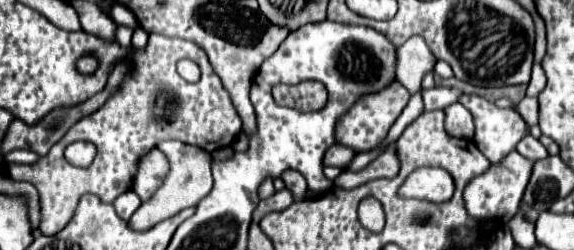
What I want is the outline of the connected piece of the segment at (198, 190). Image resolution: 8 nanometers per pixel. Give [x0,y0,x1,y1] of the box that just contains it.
[127,141,213,231]

